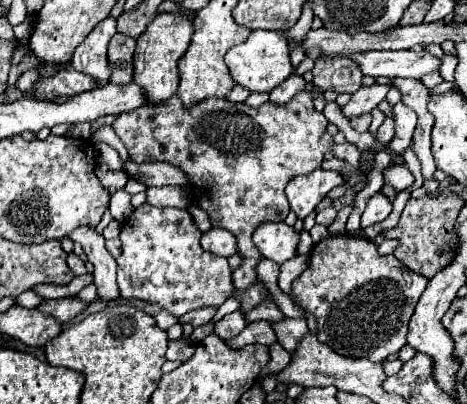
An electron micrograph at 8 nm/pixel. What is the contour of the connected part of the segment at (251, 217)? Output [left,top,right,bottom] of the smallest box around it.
[111,90,333,290]

